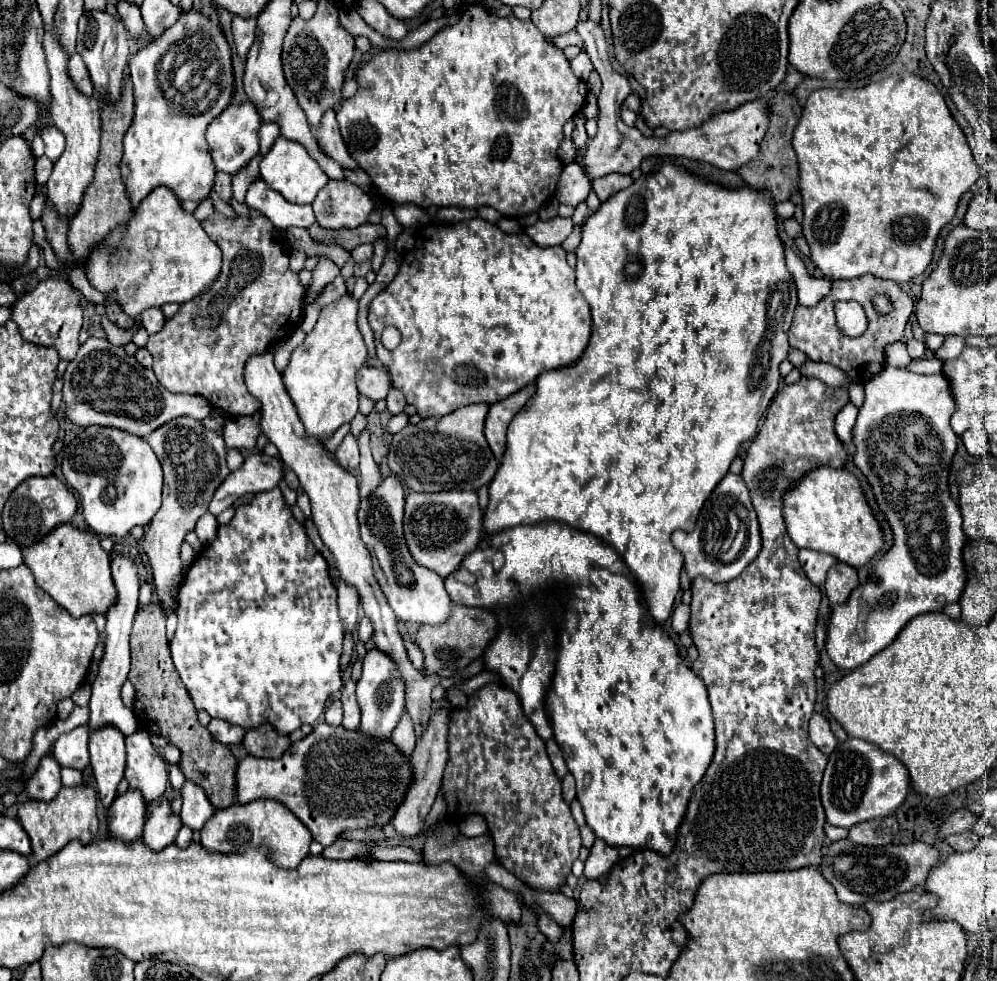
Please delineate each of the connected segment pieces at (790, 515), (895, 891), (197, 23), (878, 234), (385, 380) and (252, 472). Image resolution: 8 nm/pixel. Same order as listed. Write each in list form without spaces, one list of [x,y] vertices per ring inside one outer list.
[[[820,467],[810,471],[784,495],[784,519],[788,535],[798,547],[830,553],[852,567],[870,563],[884,545],[882,527],[862,493],[860,481],[844,469]]]
[[[840,839],[828,845],[828,851],[820,863],[820,871],[824,879],[836,889],[840,901],[848,905],[864,905],[866,901],[890,901],[900,893],[924,885],[928,871],[938,861],[940,853],[934,847],[920,841],[914,841],[910,845],[866,847],[866,845],[854,845],[850,839]]]
[[[196,9],[182,11],[172,27],[168,27],[158,39],[130,57],[128,67],[134,81],[136,117],[124,135],[124,159],[120,163],[120,171],[128,187],[132,207],[136,207],[158,185],[170,187],[180,201],[206,199],[214,187],[216,175],[210,147],[206,143],[206,129],[230,105],[234,93],[232,49],[220,25],[216,25]]]
[[[912,73],[890,75],[862,89],[818,89],[814,91],[808,97],[802,119],[794,129],[794,151],[800,163],[800,195],[804,201],[804,225],[802,225],[804,237],[812,249],[814,265],[828,279],[852,279],[852,277],[862,277],[866,273],[872,273],[882,279],[906,283],[914,279],[916,275],[922,275],[932,263],[932,255],[936,249],[936,239],[938,239],[940,229],[946,227],[954,219],[962,193],[966,193],[980,177],[980,167],[976,165],[972,157],[972,151],[966,143],[962,129],[958,127],[956,119],[950,115],[950,109],[946,107],[942,93],[930,81],[918,75],[912,75]]]
[[[364,365],[358,371],[356,379],[358,379],[358,391],[374,401],[384,399],[388,395],[388,391],[392,389],[392,379],[384,367]]]
[[[252,453],[246,457],[244,465],[228,475],[222,485],[216,489],[208,511],[220,515],[228,509],[238,497],[256,491],[270,491],[282,479],[282,461],[268,457],[264,453]]]

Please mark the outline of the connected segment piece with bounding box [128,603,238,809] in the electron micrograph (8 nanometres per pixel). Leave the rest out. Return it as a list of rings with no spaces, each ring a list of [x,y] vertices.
[[[158,603],[146,605],[136,613],[136,621],[130,635],[132,649],[132,667],[128,679],[136,687],[134,701],[134,717],[148,733],[168,735],[176,747],[182,749],[180,769],[186,779],[198,783],[214,809],[224,809],[236,803],[236,757],[228,747],[220,743],[212,743],[208,729],[198,723],[198,711],[192,707],[192,699],[188,699],[188,691],[184,683],[180,683],[178,671],[170,657],[170,647],[166,639],[166,615],[160,611]]]

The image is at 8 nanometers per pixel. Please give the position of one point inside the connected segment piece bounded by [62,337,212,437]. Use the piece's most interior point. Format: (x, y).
(102, 386)

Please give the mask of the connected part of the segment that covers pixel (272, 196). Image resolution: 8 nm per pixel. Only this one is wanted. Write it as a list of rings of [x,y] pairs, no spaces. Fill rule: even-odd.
[[[256,179],[244,197],[244,205],[264,213],[274,227],[288,229],[288,227],[312,227],[316,217],[312,215],[312,205],[294,205],[288,203],[278,191],[270,189],[264,179]]]

